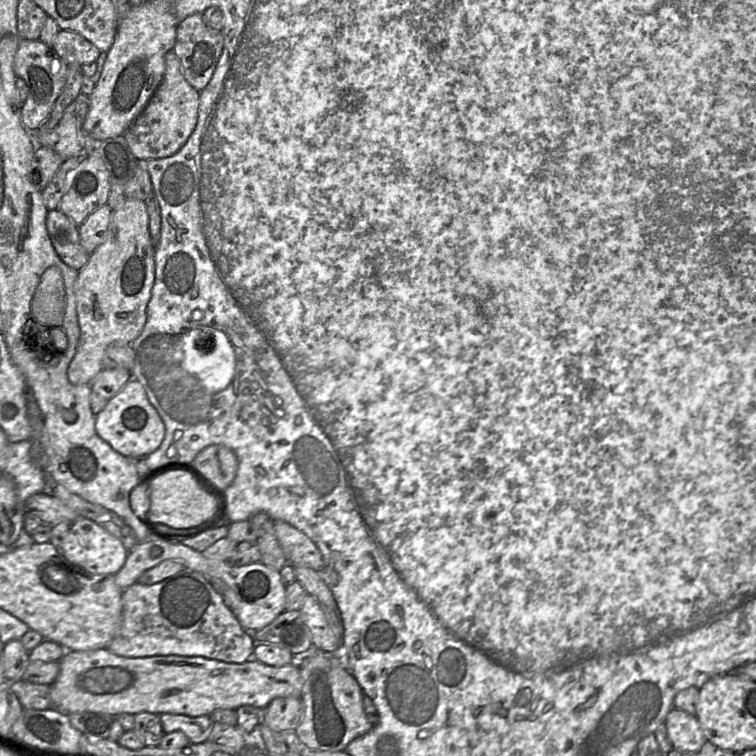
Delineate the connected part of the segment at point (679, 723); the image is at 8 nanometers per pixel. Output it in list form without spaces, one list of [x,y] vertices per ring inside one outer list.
[[[675,707],[664,724],[673,749],[678,751],[697,752],[707,741],[697,718]]]

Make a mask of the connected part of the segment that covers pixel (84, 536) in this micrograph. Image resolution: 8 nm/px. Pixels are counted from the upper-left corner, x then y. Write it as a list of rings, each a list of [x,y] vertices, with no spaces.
[[[79,518],[70,525],[60,552],[70,563],[91,574],[100,575],[115,575],[123,567],[128,555],[128,551],[118,538],[86,518]]]

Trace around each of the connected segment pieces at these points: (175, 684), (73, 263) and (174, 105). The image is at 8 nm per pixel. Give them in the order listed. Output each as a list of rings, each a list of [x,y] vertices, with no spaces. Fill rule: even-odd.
[[[104,648],[89,651],[66,651],[59,661],[59,666],[59,674],[50,685],[50,696],[52,708],[66,714],[91,712],[115,717],[123,713],[136,715],[148,712],[158,716],[176,714],[198,717],[210,715],[217,709],[236,710],[243,705],[263,710],[275,698],[300,697],[302,691],[302,679],[299,667],[295,663],[295,656],[294,663],[273,667],[253,658],[244,663],[225,663],[200,656],[123,657]]]
[[[48,210],[46,228],[59,258],[72,269],[79,271],[88,262],[90,254],[81,245],[79,226],[60,210]]]
[[[174,50],[166,53],[165,73],[150,101],[124,133],[132,154],[140,161],[166,158],[177,153],[195,129],[198,119],[200,92],[185,79]]]

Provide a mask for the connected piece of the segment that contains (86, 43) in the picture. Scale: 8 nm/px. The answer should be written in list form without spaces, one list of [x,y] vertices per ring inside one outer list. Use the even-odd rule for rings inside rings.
[[[60,30],[51,48],[70,66],[84,65],[97,60],[101,51],[81,34]]]

